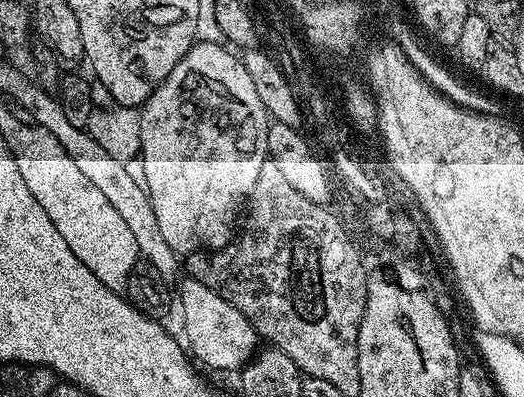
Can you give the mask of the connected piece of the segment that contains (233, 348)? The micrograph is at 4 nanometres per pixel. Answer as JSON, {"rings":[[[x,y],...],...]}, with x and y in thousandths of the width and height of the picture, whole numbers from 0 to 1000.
{"rings":[[[363,698],[351,705],[342,733],[338,723],[338,773],[349,781],[349,834],[357,841],[355,872],[363,892],[382,917],[387,912],[410,935],[454,937],[496,872],[498,854],[485,819],[443,763],[429,758],[429,748],[384,718],[384,708]]]}

